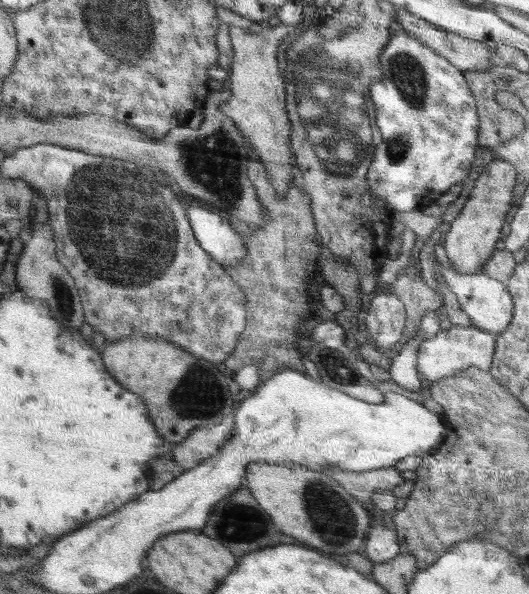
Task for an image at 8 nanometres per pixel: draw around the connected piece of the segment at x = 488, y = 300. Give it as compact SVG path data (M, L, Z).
M440 266L440 270L447 282L447 288L456 295L460 308L472 319L475 327L498 335L510 324L513 317L513 300L501 281L486 276L482 271L476 274L460 274L443 266Z

